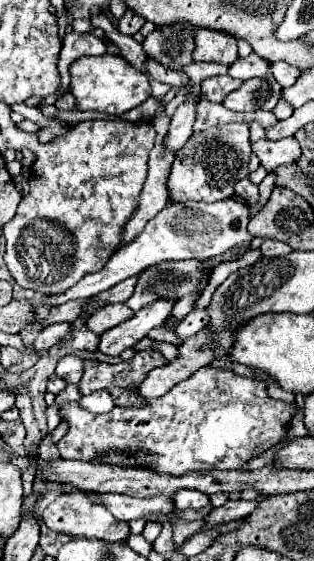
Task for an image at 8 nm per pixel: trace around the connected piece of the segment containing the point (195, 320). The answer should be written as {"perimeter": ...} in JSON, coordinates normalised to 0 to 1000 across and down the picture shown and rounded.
{"perimeter":[[[656,549],[631,551],[596,560],[576,576],[561,583],[564,595],[580,606],[624,595],[662,578],[662,556]]]}

